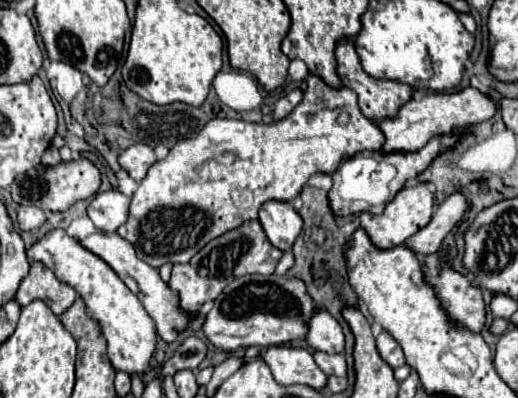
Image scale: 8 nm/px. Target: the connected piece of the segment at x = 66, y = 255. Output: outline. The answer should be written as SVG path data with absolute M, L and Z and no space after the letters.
M52 229L46 233L28 249L28 257L32 261L44 263L62 283L76 289L76 293L84 299L88 315L100 325L100 331L106 337L106 353L116 371L142 375L150 369L150 359L156 347L156 327L140 299L124 285L124 281L112 271L112 267L108 267L108 263L82 247L80 241L70 237L64 229Z

